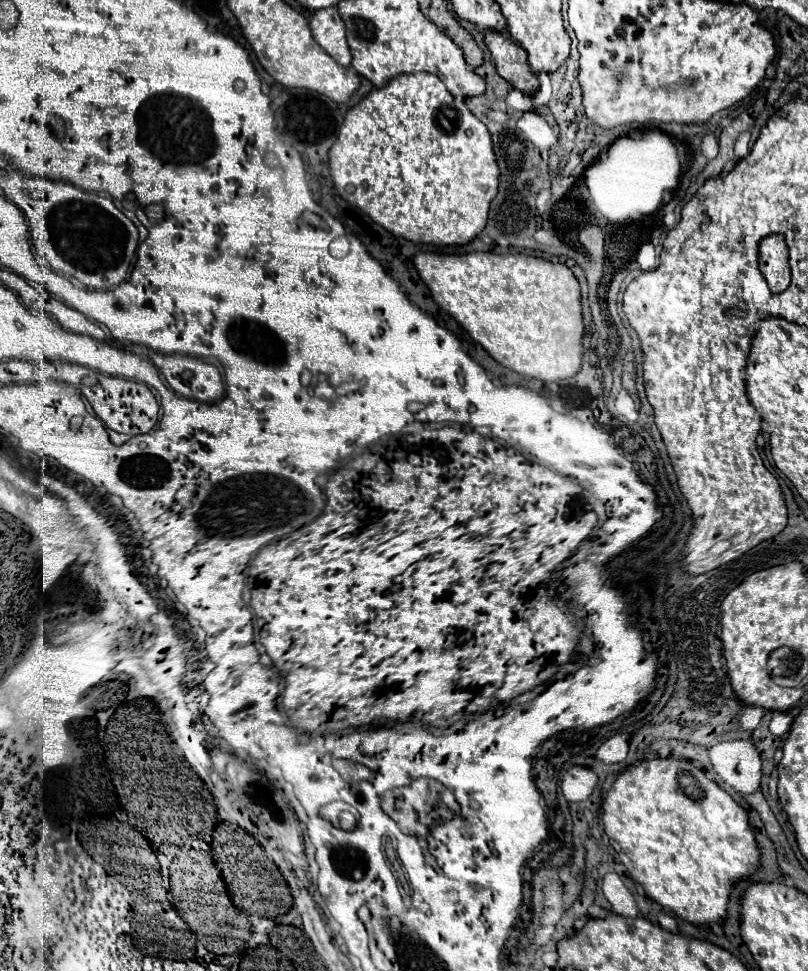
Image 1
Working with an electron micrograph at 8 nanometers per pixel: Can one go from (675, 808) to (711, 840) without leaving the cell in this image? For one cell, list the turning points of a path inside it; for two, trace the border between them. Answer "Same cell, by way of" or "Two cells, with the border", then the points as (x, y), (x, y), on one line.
Same cell, by way of (698, 817)

